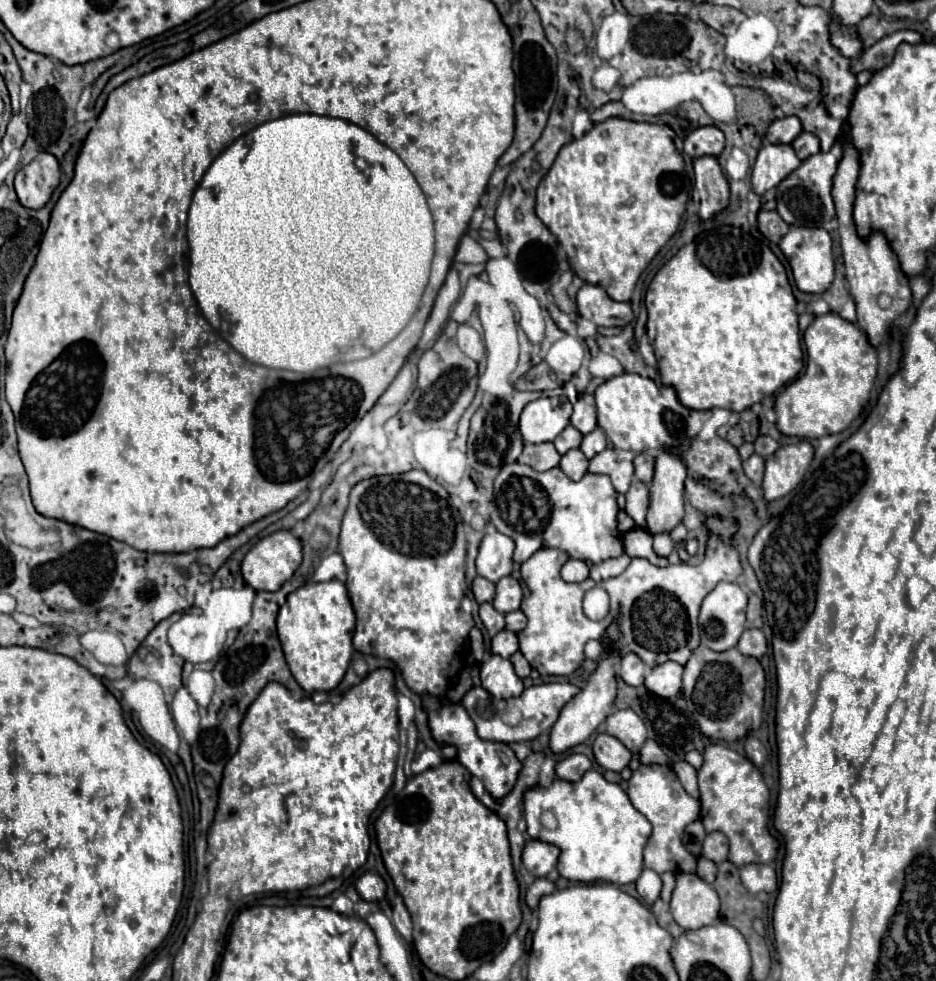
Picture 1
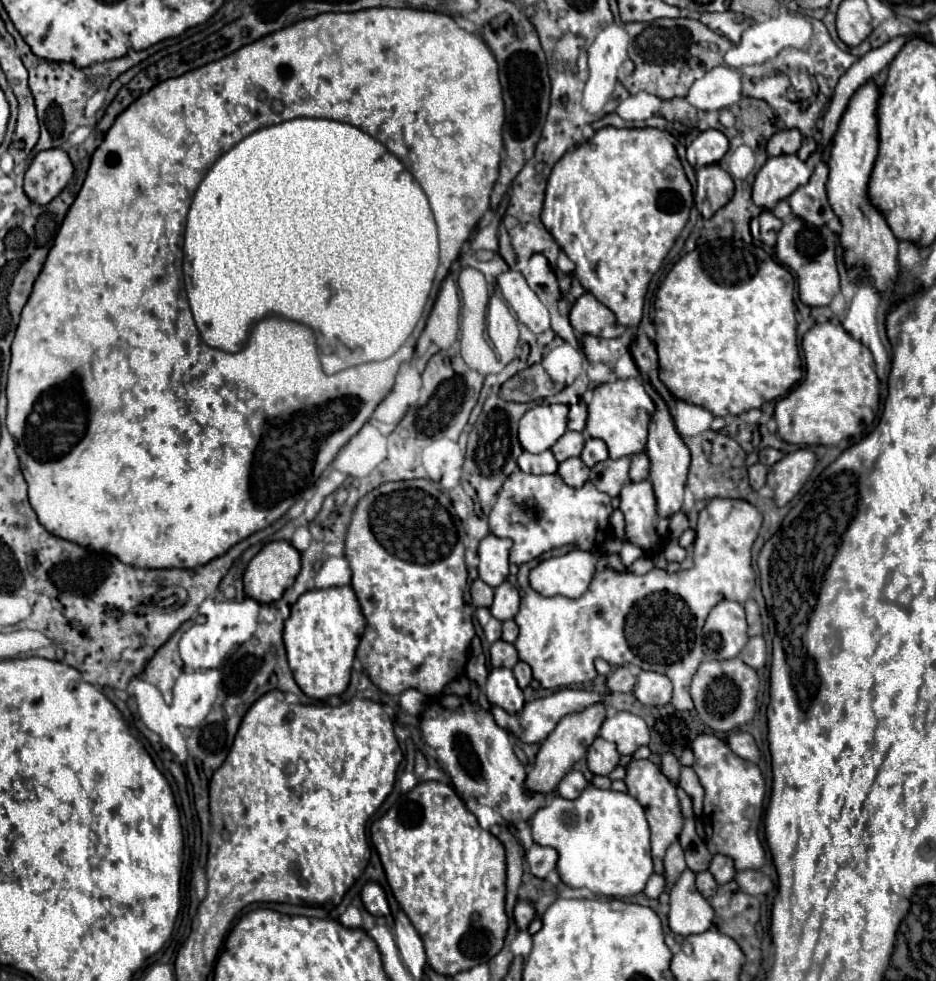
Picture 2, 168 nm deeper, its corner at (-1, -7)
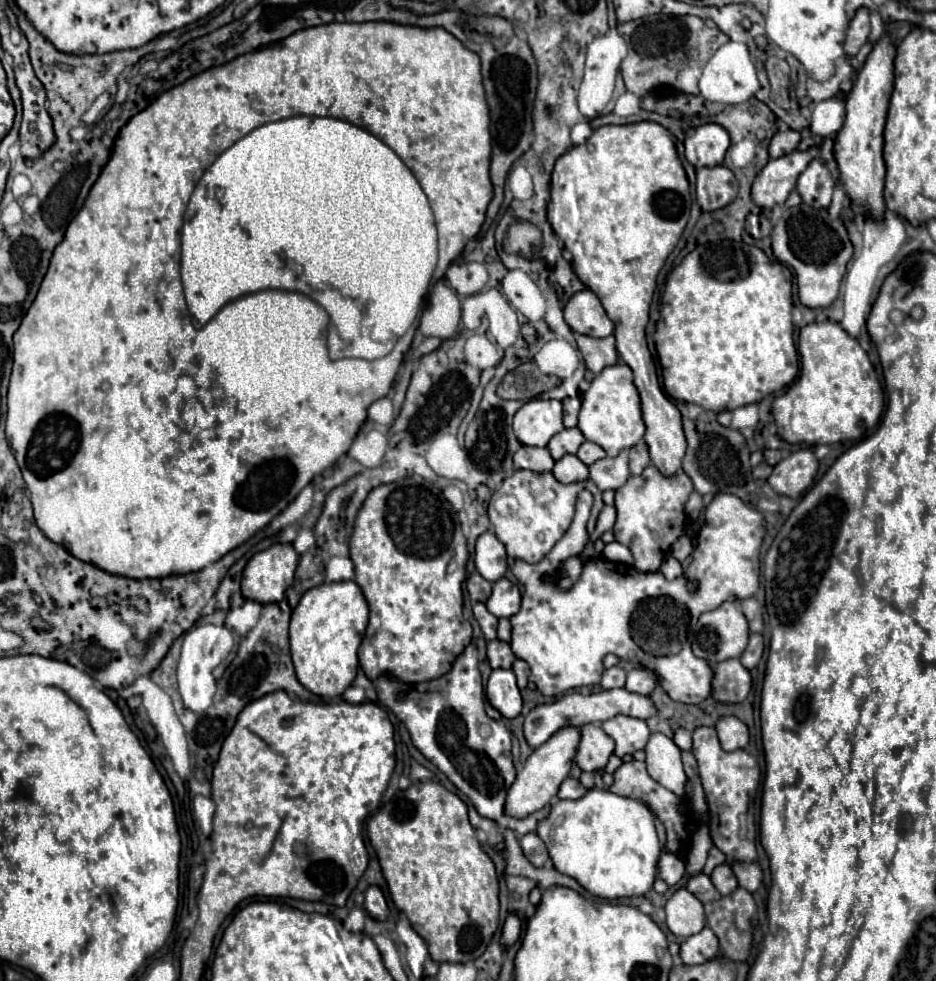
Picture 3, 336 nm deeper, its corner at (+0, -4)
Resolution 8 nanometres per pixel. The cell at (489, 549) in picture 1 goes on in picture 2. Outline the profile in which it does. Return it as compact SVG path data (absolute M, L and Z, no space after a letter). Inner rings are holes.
M489 533L479 543L479 579L489 587L499 587L509 575L509 551L511 539L501 539Z

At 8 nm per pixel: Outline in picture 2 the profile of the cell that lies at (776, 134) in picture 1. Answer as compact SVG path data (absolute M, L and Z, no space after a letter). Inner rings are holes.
M783 129L777 131L769 143L767 143L767 155L785 155L785 153L797 153L801 147L801 133L797 129Z

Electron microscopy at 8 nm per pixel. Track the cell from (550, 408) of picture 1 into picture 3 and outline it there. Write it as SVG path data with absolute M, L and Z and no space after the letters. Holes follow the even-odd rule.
M530 400L514 414L514 434L526 446L546 446L548 440L562 432L562 402Z

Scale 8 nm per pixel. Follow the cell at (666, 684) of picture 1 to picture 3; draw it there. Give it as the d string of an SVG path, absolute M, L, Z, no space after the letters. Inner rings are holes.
M634 668L628 672L628 678L626 678L626 690L628 692L634 692L634 694L642 694L642 696L648 696L656 686L656 676L654 672L646 670L646 668Z

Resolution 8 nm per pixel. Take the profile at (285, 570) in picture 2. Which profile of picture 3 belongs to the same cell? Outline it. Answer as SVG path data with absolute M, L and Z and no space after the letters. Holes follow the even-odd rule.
M274 544L252 556L242 574L242 594L260 604L280 602L294 580L298 554L292 544Z

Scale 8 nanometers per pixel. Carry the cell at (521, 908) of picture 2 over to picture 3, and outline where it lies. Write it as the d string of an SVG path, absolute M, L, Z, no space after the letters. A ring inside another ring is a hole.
M510 914L502 926L502 936L500 936L500 944L504 948L516 944L516 940L520 938L520 918L516 914Z

